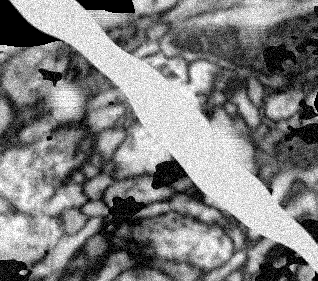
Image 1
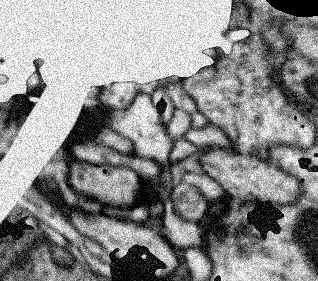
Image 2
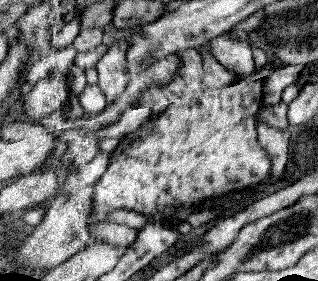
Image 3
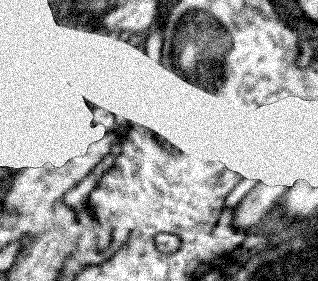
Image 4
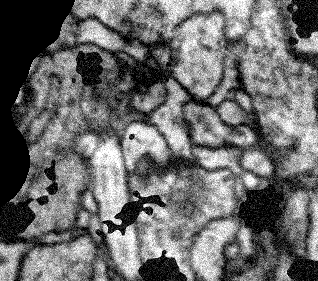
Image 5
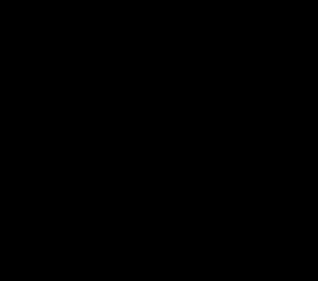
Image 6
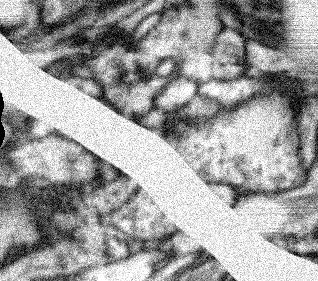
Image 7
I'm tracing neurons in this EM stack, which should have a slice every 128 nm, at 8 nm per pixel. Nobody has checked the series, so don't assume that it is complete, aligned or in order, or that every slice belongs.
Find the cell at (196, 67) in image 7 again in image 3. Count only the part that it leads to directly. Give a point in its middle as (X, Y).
(114, 72)

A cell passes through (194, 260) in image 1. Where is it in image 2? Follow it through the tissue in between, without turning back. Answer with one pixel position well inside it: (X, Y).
(105, 185)

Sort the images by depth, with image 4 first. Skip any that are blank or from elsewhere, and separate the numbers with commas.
4, 3, 7, 1, 2, 5

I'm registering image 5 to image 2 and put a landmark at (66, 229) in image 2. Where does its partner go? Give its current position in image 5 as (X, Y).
(92, 194)

